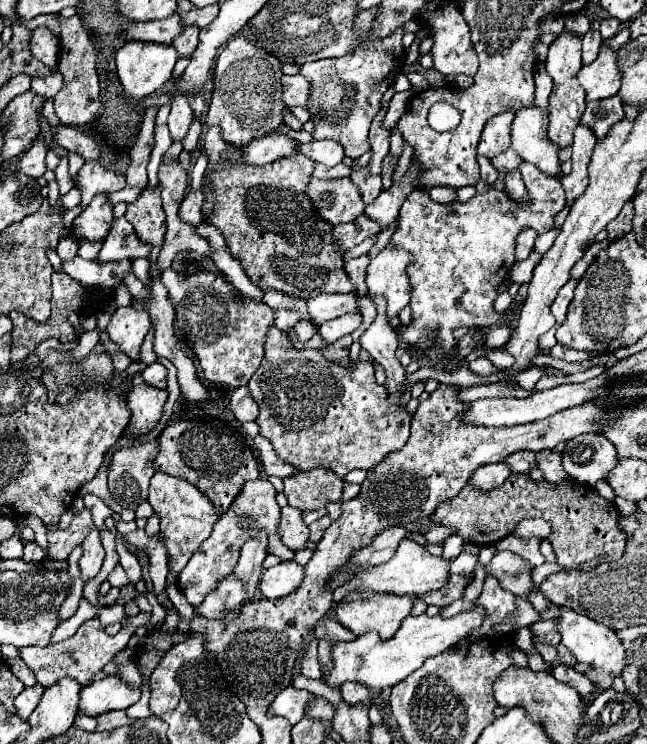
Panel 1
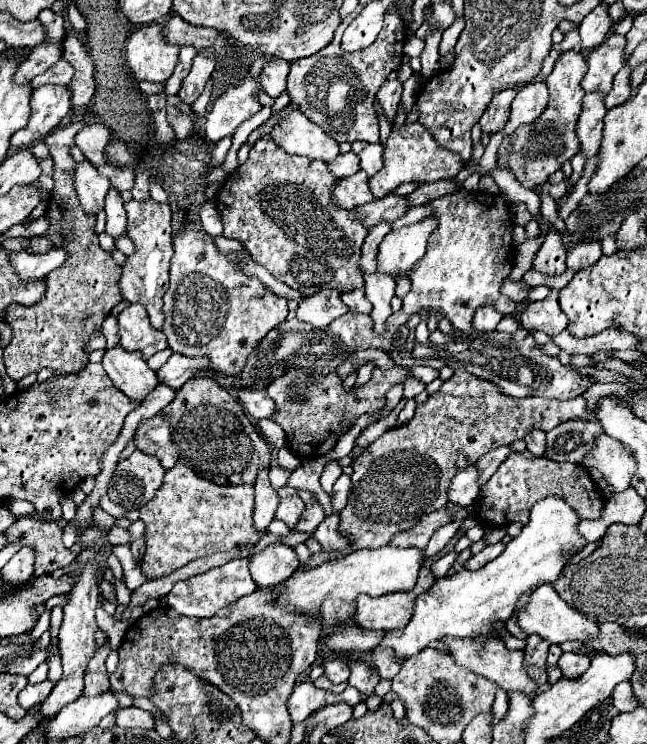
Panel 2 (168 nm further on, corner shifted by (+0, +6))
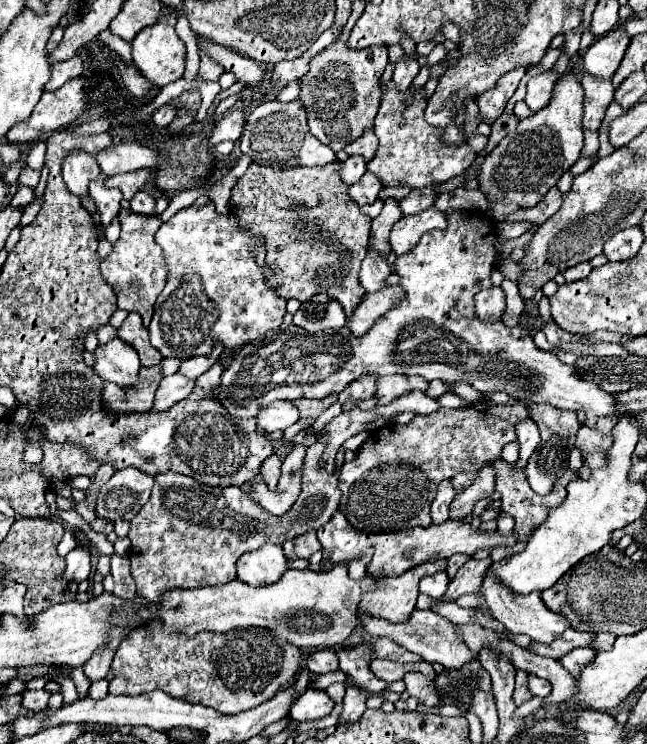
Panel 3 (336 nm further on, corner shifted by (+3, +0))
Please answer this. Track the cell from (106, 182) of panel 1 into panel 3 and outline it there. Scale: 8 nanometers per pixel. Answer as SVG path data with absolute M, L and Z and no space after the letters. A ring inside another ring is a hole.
M135 170L127 174L117 174L105 180L105 188L119 188L125 200L131 200L133 194L147 182L151 170Z

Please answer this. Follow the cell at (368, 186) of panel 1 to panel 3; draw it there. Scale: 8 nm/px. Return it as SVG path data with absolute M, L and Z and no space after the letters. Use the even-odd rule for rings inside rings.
M367 130L361 138L357 138L355 142L347 144L345 146L345 152L349 156L353 154L361 154L365 158L365 162L371 162L371 158L375 158L375 152L377 152L377 138L373 134L373 130Z

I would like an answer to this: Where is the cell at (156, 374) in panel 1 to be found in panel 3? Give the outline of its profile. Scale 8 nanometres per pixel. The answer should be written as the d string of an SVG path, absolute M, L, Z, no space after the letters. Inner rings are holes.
M215 346L215 350L207 356L195 356L195 358L183 360L179 366L179 374L183 374L185 378L191 378L191 380L199 378L203 372L207 372L215 364L215 360L221 356L221 352L223 352L223 348Z

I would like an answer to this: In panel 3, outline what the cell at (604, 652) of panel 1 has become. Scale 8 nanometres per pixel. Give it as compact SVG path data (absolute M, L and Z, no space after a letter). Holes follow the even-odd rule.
M487 578L483 582L483 590L481 590L481 596L485 598L489 610L493 612L493 616L513 634L525 634L529 636L531 640L535 642L541 642L541 644L551 644L557 636L561 636L571 624L567 622L567 618L563 614L555 614L551 612L543 600L541 600L541 594L539 592L531 592L527 596L517 596L509 590L505 590L505 586L501 586L495 578Z

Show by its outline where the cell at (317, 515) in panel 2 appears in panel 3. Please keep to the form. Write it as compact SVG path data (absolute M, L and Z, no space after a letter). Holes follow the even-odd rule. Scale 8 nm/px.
M309 530L297 538L291 538L283 544L283 552L287 558L305 558L309 560L311 554L315 554L317 550L321 550L321 544L317 540L315 530Z

